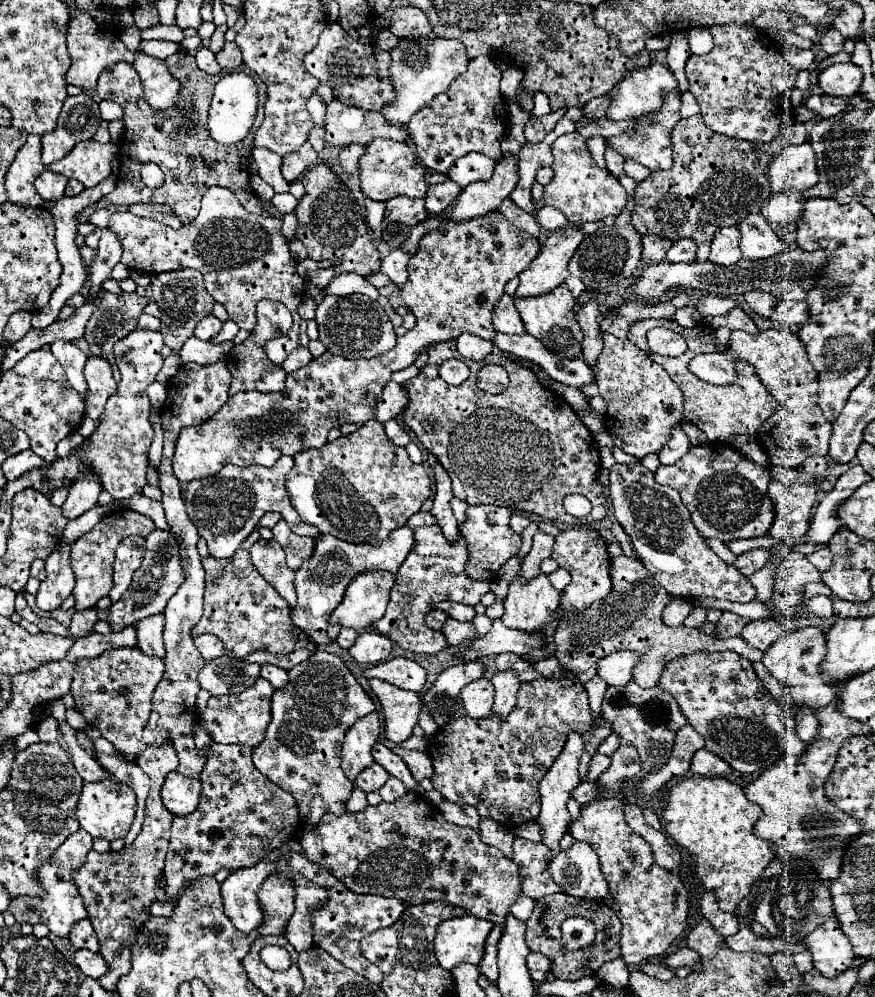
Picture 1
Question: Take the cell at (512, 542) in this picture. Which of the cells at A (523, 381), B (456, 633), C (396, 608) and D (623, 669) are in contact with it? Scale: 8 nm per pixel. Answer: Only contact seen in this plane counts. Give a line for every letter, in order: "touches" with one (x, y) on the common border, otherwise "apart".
A: touches (493, 504)
B: apart
C: touches (467, 561)
D: apart

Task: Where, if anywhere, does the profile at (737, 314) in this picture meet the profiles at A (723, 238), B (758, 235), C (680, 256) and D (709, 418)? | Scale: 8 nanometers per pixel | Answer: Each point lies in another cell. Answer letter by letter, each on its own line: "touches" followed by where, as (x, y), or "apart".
A: apart
B: apart
C: apart
D: touches (709, 324)

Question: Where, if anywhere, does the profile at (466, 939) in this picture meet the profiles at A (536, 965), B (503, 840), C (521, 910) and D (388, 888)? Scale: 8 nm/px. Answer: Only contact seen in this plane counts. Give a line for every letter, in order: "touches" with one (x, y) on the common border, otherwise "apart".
A: apart
B: apart
C: apart
D: touches (482, 918)

